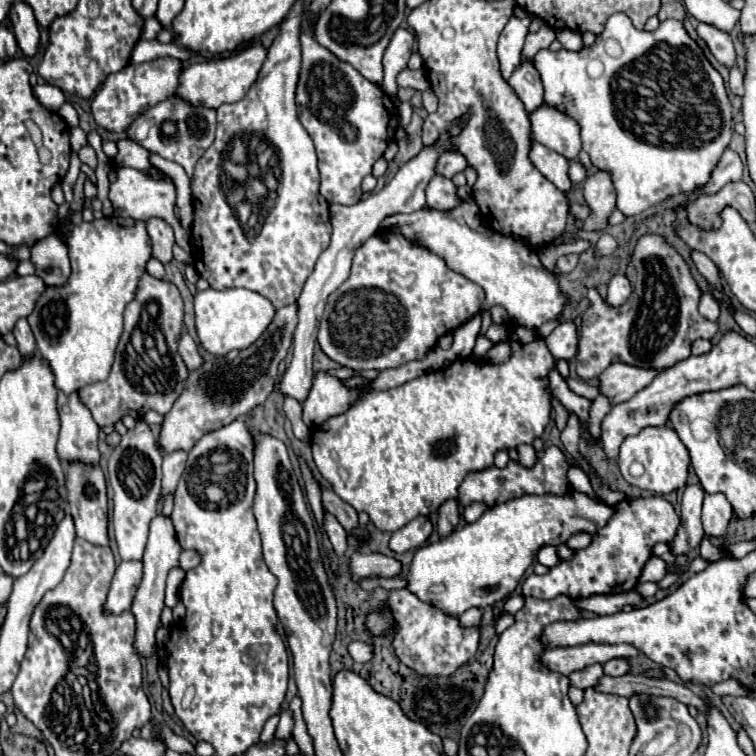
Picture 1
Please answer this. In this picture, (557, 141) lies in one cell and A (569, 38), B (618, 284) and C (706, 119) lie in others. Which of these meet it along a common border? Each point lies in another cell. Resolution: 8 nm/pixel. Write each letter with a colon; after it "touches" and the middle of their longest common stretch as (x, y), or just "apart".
A: apart
B: apart
C: touches (571, 116)

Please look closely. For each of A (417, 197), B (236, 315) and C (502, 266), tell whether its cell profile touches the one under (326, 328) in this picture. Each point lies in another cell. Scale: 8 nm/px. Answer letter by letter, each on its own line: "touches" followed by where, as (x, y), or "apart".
A: touches (339, 285)
B: apart
C: touches (442, 259)

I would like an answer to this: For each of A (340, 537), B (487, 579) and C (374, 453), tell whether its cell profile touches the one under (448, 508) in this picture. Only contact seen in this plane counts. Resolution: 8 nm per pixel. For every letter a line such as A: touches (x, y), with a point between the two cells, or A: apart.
A: apart
B: touches (449, 533)
C: touches (443, 503)

